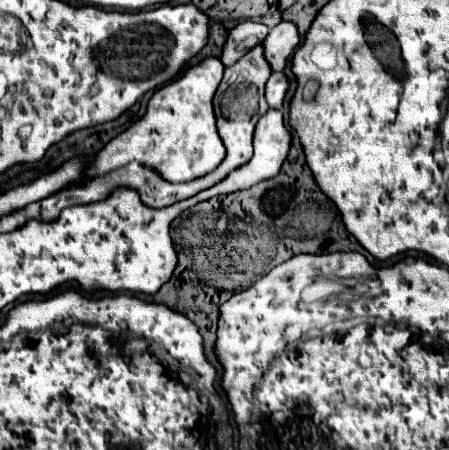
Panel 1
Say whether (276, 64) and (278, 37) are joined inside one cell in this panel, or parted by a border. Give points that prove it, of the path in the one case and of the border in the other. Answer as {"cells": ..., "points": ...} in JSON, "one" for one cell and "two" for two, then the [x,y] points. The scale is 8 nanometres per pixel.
{"cells":"one","points":[[280,51]]}

